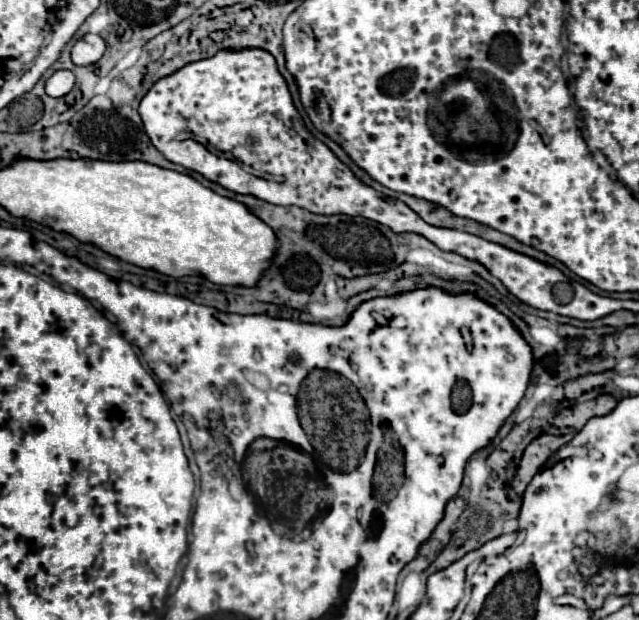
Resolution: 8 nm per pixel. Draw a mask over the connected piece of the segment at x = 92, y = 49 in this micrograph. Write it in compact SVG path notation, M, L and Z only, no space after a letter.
M86 34L72 46L72 62L76 66L88 66L102 58L106 50L104 40L98 34Z

